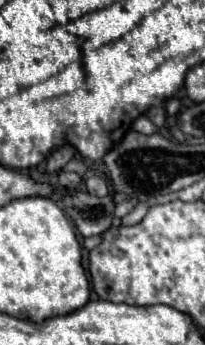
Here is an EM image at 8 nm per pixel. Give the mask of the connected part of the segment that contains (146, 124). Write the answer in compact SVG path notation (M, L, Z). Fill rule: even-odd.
M140 115L140 117L134 121L132 129L134 129L134 131L138 131L138 133L144 133L144 135L150 135L150 133L154 133L154 131L156 131L154 123L152 123L146 115Z

